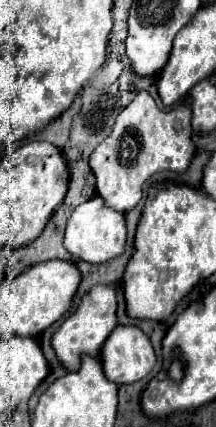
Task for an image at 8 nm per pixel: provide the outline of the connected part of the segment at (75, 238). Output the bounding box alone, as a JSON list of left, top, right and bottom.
[64,196,126,264]

